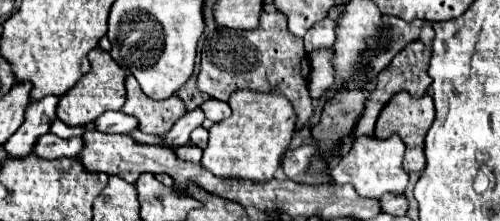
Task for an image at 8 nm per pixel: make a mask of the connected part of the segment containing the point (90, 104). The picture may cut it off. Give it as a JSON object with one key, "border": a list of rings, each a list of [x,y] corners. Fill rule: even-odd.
{"border":[[[96,47],[96,51],[90,51],[88,59],[92,63],[90,73],[84,75],[78,81],[78,85],[74,89],[70,89],[66,95],[62,95],[58,101],[56,115],[60,121],[64,121],[70,127],[80,127],[80,125],[92,123],[98,115],[102,115],[104,111],[110,111],[110,109],[120,111],[124,101],[126,101],[126,91],[124,91],[126,71],[100,47]]]}

